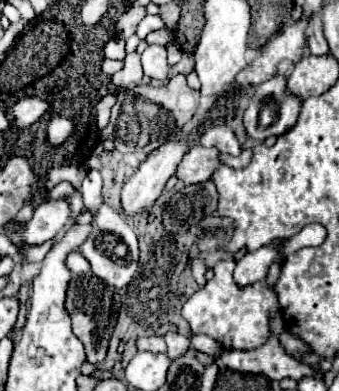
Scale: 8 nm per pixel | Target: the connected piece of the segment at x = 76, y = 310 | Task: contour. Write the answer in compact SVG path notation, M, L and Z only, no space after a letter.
M82 273L82 275L74 275L68 283L68 291L66 291L66 311L72 319L72 331L74 335L82 341L84 349L86 349L86 357L88 363L98 365L106 359L108 351L108 341L120 311L120 295L114 291L114 287L110 287L108 283L100 281L96 275L90 277L90 273Z

